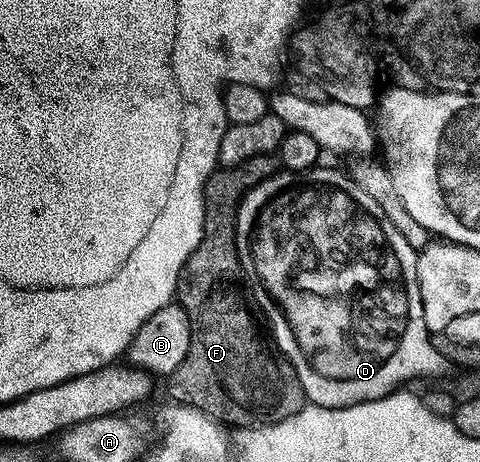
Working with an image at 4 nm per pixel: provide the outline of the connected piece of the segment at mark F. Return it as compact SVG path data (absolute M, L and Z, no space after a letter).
M256 156L241 164L218 167L210 176L205 184L205 233L201 235L199 246L195 246L181 268L181 279L177 281L176 295L189 319L191 342L187 358L183 358L177 371L168 377L169 396L173 399L170 401L206 412L210 418L225 426L236 422L237 408L243 415L250 416L254 425L258 425L274 424L283 418L291 418L307 404L292 368L283 366L278 353L268 343L265 345L261 341L257 333L258 317L249 313L241 297L241 288L237 285L237 276L239 280L242 275L241 259L237 257L237 208L246 192L250 192L256 184L271 175L269 162L269 156Z

